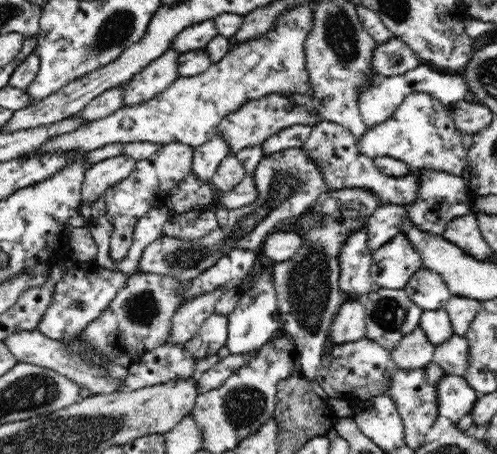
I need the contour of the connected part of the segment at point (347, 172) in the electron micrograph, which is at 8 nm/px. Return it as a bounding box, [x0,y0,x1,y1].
[304,120,419,205]

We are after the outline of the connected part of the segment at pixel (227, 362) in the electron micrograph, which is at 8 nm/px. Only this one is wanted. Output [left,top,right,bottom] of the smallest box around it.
[194,353,252,393]

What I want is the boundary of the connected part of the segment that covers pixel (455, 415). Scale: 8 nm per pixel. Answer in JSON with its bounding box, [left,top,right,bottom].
[436,374,479,423]

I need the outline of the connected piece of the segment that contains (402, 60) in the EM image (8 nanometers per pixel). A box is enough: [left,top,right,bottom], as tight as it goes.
[358,38,425,94]

